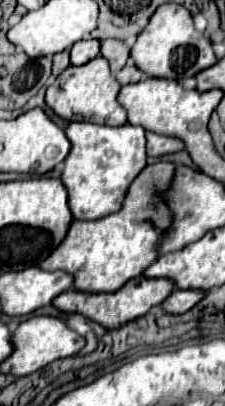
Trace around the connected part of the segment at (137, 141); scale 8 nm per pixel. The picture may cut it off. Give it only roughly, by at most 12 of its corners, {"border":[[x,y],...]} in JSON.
{"border":[[69,122],[61,182],[75,220],[121,210],[145,130]]}

